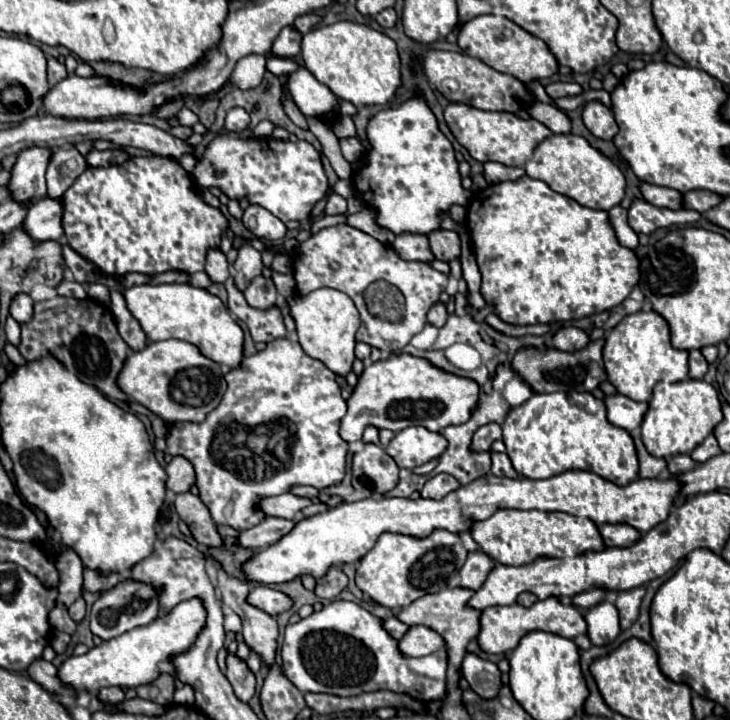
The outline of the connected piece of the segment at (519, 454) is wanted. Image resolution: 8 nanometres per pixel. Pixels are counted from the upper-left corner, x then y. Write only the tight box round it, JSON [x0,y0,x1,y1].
[502,392,638,486]

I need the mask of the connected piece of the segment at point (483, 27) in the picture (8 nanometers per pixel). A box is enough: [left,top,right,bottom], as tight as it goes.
[458,14,558,84]

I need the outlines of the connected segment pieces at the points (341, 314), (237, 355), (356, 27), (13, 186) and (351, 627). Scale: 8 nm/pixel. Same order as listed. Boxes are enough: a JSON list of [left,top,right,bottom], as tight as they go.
[[288,288,360,376],[124,284,244,368],[302,22,400,106],[10,146,52,200],[282,600,446,700]]

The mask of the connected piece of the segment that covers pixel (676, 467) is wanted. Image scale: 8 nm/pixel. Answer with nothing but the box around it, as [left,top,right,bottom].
[668,454,696,474]

